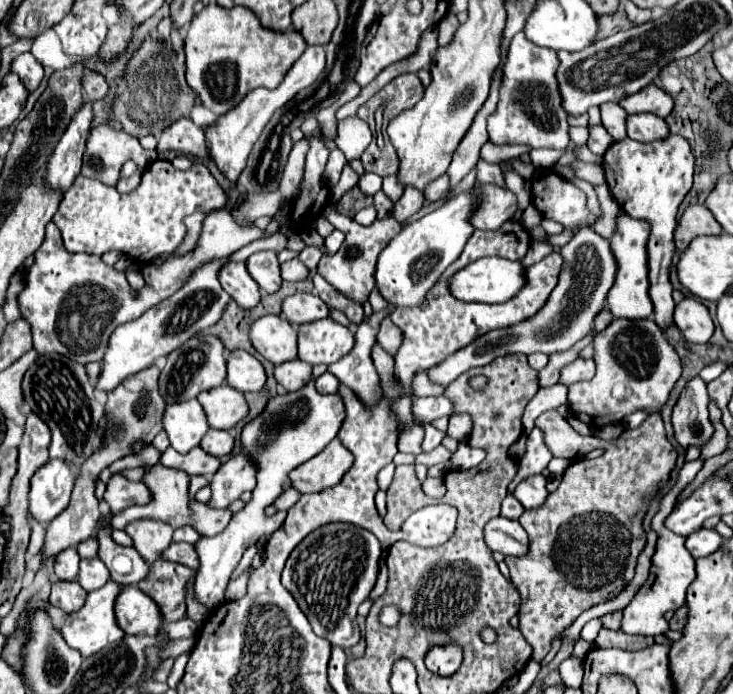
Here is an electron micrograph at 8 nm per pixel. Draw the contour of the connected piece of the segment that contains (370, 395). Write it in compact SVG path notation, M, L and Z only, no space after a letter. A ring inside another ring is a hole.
M387 305L387 309L373 313L355 331L355 347L339 359L337 363L329 365L329 371L347 387L353 387L353 391L365 401L375 403L379 399L379 375L375 371L375 365L371 361L371 347L375 343L375 335L379 331L379 325L385 317L389 317L395 311L395 305Z

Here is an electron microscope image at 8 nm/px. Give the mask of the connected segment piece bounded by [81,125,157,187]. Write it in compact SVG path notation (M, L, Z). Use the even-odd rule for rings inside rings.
M101 125L101 127L93 127L91 129L91 135L87 139L87 149L85 149L85 159L83 159L83 167L81 167L81 175L83 177L89 177L89 179L97 179L97 181L103 181L111 187L117 185L119 181L119 173L121 173L121 167L125 161L133 159L135 163L139 165L149 165L157 159L157 153L155 151L147 151L139 145L137 137L125 133L125 131L119 131L119 129L113 129L109 125Z

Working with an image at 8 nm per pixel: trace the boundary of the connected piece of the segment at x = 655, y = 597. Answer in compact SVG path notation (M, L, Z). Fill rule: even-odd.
M698 458L693 463L685 463L679 471L679 477L677 477L677 483L675 487L671 487L661 503L659 503L659 511L657 515L653 517L651 521L651 529L657 533L657 544L655 547L655 555L652 557L652 565L649 571L649 579L643 583L643 586L635 597L631 599L631 603L623 609L623 619L621 619L621 631L627 633L627 635L659 635L659 633L665 633L669 629L667 621L665 621L665 613L667 611L677 611L683 603L685 603L685 593L687 593L687 587L693 583L695 579L695 559L693 555L685 549L685 537L679 537L675 535L673 531L665 529L665 517L673 511L675 503L677 503L677 497L685 491L685 487L693 481L702 468L703 461Z

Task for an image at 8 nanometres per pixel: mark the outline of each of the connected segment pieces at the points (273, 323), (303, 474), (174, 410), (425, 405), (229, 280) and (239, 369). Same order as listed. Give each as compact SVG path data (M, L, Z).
M265 315L249 329L249 339L259 355L273 365L297 357L297 329L283 315Z
M333 439L319 455L295 469L295 475L291 475L293 487L301 493L323 491L337 485L351 465L353 453L339 439Z
M197 399L167 405L161 421L171 447L179 453L187 453L197 447L203 435L209 431L205 411Z
M441 395L441 397L417 397L413 401L413 413L423 423L431 423L437 417L451 415L453 413L453 401L447 399L445 395Z
M231 261L219 271L219 281L223 289L241 305L243 309L251 309L259 303L261 293L259 285L249 275L245 261Z
M247 351L227 353L227 385L241 393L247 393L261 391L265 381L267 381L265 369L251 353Z

